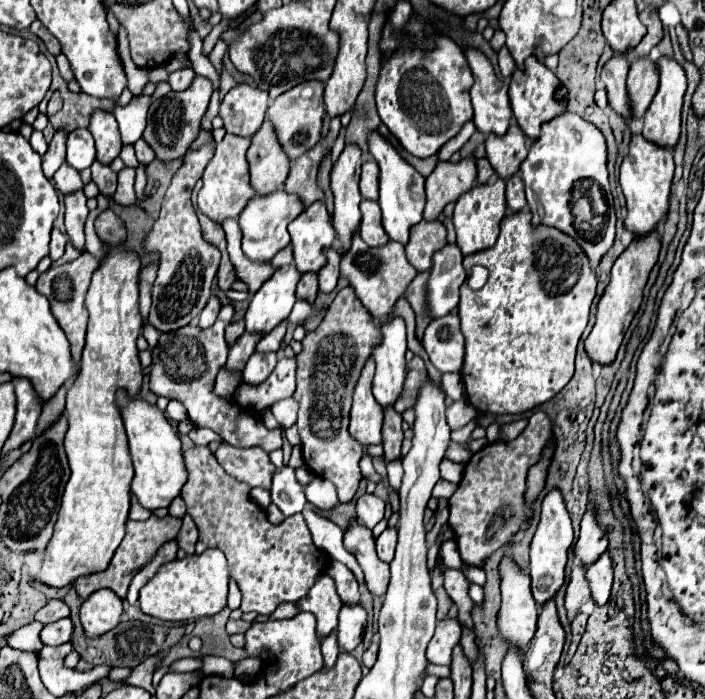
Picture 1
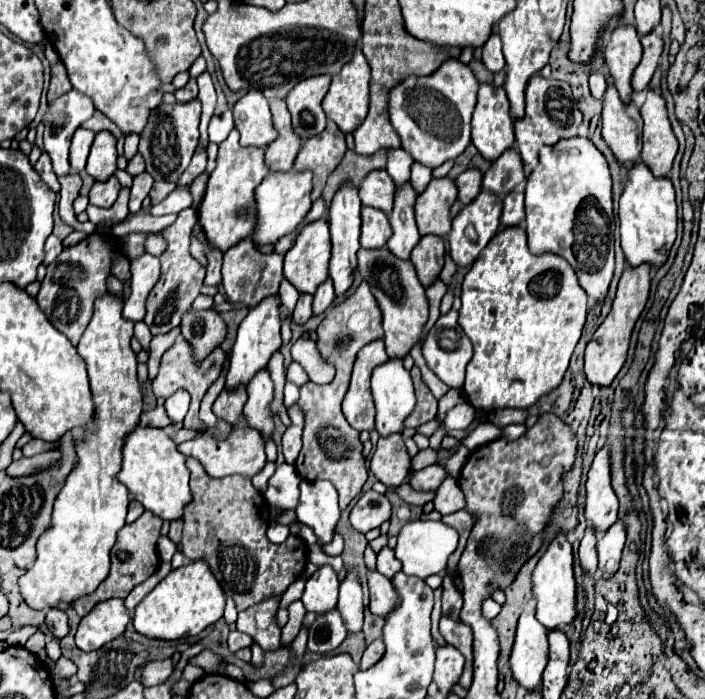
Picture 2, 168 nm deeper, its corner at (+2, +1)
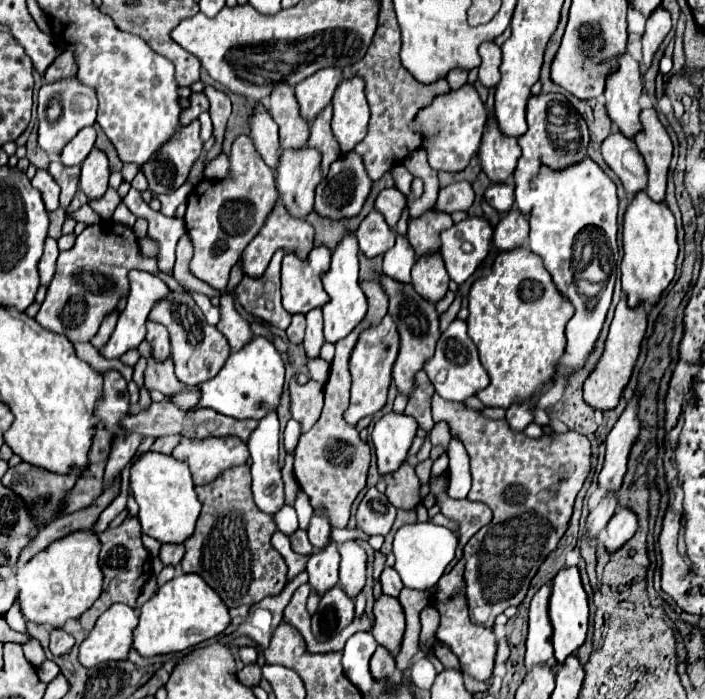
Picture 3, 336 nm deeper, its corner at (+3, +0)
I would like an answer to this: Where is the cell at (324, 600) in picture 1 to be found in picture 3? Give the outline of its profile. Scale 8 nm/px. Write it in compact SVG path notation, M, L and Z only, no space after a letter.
M330 542L324 550L314 552L310 556L306 572L310 574L308 584L316 594L324 596L324 592L332 590L338 584L338 566L340 566L340 552L336 542Z

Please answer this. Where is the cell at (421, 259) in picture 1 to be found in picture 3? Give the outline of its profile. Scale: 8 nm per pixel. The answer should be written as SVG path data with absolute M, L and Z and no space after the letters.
M440 252L426 254L416 260L412 268L412 284L422 298L430 302L440 300L448 290L448 282L450 282L450 276L446 272Z

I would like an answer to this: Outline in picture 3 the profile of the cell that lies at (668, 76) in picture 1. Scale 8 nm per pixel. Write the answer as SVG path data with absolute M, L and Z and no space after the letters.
M646 108L640 114L642 132L634 136L634 142L640 150L640 154L646 160L648 168L648 186L646 194L652 200L664 200L666 194L666 178L668 178L668 166L672 160L672 140L658 120L658 114L654 108Z

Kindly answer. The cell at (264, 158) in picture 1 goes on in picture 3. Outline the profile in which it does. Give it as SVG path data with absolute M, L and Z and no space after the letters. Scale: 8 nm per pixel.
M280 84L270 94L270 114L280 126L280 148L302 148L308 140L308 122L302 120L298 104L294 100L294 90L286 84Z

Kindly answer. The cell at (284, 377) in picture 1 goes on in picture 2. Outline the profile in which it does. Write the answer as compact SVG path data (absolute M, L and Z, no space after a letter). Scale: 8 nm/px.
M291 363L287 369L287 381L293 381L297 387L301 387L309 381L309 377L299 363Z

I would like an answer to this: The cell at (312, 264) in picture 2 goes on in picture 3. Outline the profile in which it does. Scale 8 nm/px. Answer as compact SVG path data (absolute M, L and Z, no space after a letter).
M324 244L314 246L308 258L288 252L282 260L282 304L290 314L306 314L312 308L324 306L328 294L320 274L330 266L332 250Z

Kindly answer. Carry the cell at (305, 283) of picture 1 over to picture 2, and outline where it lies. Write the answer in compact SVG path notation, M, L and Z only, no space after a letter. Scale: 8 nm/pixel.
M301 295L299 297L297 307L293 311L293 323L297 323L297 325L307 323L307 319L311 317L311 301L313 301L311 295Z

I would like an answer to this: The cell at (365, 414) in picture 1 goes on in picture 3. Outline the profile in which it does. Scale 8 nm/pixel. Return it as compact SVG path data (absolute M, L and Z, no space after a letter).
M386 314L378 326L368 328L358 338L358 344L350 356L350 372L352 372L352 396L350 406L344 412L348 424L356 424L364 416L376 414L386 404L386 392L392 382L392 364L398 354L398 332L394 320Z

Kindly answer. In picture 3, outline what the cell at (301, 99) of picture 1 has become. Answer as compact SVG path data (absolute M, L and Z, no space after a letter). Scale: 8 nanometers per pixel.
M326 68L322 72L316 72L314 76L308 76L306 80L302 80L302 84L294 88L300 114L308 124L312 124L314 118L330 104L340 82L342 72L338 68Z

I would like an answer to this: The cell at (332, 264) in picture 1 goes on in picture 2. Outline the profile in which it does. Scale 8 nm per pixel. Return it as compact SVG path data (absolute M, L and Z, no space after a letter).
M327 279L315 293L313 297L313 315L323 315L331 303L333 303L335 295L333 295L333 285L331 285L331 279Z

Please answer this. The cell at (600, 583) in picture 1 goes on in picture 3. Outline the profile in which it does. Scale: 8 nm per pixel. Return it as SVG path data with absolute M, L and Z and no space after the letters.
M620 508L612 516L612 520L608 522L606 534L602 536L606 552L614 554L618 548L624 546L624 542L630 540L630 536L634 536L634 532L636 532L636 516L634 516L634 512L626 510L626 508Z

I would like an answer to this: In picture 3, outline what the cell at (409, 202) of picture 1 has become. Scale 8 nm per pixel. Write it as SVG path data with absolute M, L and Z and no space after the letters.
M398 234L396 244L384 252L384 274L398 282L410 282L410 270L416 262L414 248L408 242L408 236Z

